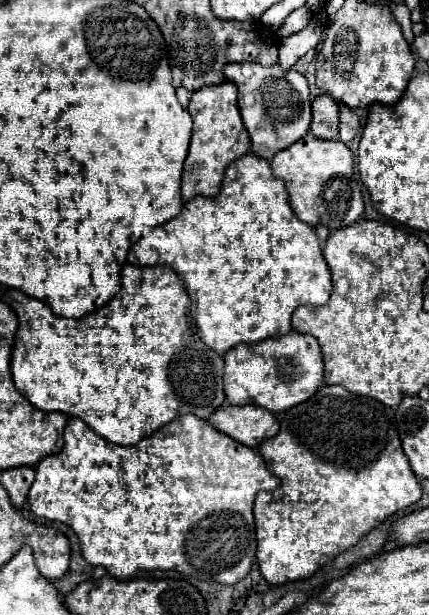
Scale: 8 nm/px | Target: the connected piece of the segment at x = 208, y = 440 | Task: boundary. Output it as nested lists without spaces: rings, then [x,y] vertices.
[[[178,416],[136,446],[106,442],[86,422],[70,418],[64,428],[62,452],[42,458],[34,470],[36,480],[28,492],[32,512],[72,526],[82,542],[84,560],[104,566],[120,580],[140,570],[178,570],[200,580],[240,582],[256,556],[252,512],[256,494],[280,486],[280,478],[268,470],[258,450],[232,440],[198,416]]]

